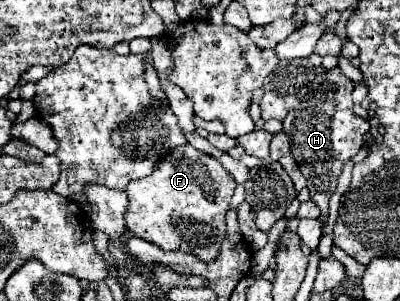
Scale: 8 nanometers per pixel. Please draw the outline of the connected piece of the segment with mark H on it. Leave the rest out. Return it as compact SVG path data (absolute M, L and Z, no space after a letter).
M339 68L325 70L317 76L315 84L311 84L309 94L299 102L299 106L283 120L283 132L289 136L293 158L307 178L311 200L321 208L321 220L327 218L327 202L337 188L337 180L345 162L359 152L363 134L369 130L367 120L353 112L351 92L353 82Z

